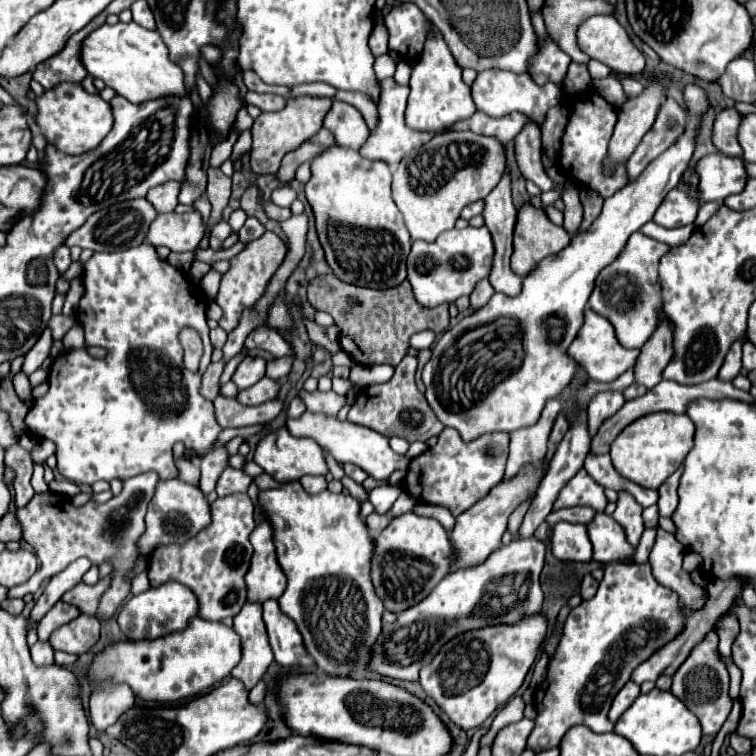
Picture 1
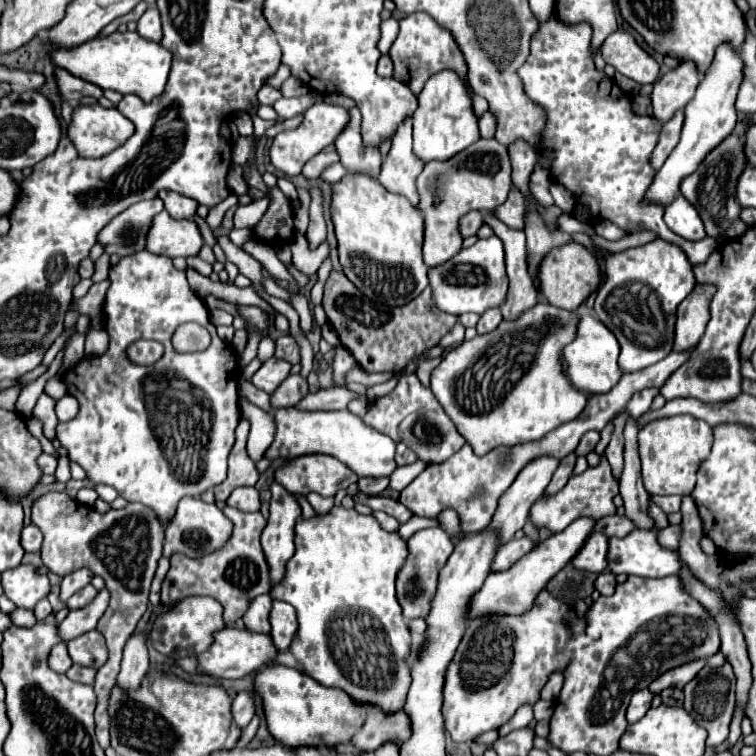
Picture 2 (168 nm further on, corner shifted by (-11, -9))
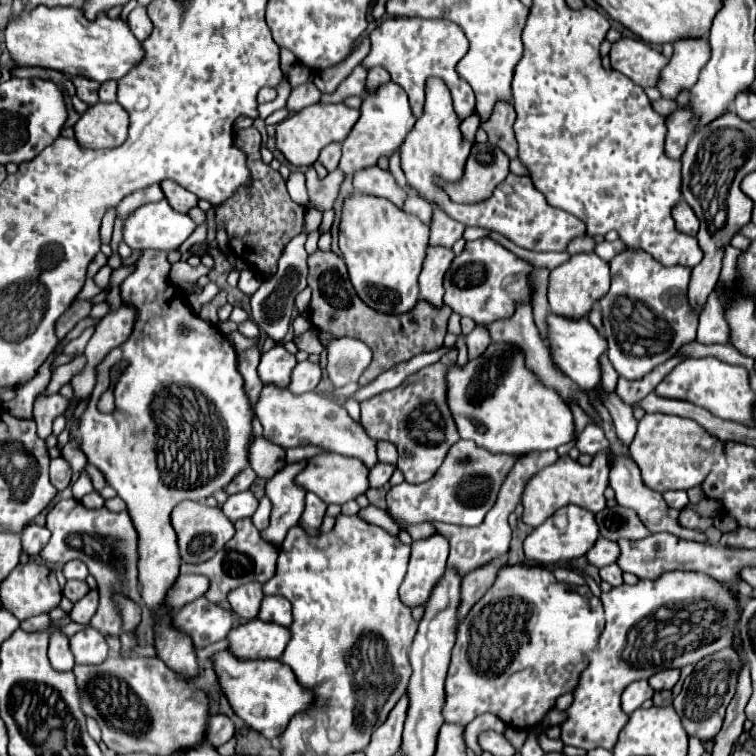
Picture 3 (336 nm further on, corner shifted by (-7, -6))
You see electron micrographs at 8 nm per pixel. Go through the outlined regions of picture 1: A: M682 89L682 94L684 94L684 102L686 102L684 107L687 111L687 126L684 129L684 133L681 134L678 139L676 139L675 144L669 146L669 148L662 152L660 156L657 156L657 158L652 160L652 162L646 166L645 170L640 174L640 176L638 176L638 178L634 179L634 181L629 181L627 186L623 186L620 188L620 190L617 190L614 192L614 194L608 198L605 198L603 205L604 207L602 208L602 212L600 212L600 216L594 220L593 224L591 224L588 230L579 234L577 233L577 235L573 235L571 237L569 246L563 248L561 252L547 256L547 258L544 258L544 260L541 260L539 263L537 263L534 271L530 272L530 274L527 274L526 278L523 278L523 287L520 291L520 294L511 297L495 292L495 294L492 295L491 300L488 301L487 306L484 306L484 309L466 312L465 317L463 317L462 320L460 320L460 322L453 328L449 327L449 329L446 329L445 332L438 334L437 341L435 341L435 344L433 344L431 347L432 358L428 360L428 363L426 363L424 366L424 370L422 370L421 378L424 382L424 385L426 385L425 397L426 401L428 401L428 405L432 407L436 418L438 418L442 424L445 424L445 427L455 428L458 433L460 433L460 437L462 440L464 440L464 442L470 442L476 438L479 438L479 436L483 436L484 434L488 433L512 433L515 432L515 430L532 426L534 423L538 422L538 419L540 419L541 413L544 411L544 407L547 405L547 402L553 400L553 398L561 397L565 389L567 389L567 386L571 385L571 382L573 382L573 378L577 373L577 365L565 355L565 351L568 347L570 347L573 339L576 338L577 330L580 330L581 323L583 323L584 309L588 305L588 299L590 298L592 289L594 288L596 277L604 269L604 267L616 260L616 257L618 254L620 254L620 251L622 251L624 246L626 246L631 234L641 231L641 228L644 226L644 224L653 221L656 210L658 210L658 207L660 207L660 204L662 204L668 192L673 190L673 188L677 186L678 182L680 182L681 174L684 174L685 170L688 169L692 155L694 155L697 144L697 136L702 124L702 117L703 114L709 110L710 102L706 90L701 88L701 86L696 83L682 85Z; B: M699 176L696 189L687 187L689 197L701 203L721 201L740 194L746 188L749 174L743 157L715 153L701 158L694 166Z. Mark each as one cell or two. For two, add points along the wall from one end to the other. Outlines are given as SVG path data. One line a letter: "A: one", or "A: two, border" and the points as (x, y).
A: one
B: one

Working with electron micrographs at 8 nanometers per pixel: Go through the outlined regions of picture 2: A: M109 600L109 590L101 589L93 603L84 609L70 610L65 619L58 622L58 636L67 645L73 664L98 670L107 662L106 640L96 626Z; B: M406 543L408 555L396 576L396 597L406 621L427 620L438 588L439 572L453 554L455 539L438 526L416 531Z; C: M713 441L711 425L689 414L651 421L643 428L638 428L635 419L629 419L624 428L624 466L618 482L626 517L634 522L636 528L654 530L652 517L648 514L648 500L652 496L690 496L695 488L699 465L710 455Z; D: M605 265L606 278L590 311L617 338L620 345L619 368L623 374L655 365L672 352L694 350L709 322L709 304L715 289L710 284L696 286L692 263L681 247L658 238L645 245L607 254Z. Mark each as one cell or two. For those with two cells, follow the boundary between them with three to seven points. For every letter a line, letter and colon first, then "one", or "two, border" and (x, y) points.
A: two, border (95, 628), (78, 634), (66, 644)
B: one
C: two, border (640, 428), (637, 432), (637, 451), (641, 463), (641, 480), (650, 497)
D: two, border (696, 286), (676, 308), (674, 337), (671, 345), (672, 351)

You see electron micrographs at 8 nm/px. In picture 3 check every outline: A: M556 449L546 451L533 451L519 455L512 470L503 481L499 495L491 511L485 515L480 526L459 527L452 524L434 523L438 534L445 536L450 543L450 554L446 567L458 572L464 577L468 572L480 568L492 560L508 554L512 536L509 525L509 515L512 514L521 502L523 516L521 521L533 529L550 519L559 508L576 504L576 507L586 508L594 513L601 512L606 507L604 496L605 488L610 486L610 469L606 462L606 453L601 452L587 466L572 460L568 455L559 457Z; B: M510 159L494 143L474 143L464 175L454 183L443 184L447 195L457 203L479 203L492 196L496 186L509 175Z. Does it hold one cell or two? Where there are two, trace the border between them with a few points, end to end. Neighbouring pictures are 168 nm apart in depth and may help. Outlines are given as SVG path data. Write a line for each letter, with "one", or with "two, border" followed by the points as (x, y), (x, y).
A: two, border (560, 457), (553, 463), (543, 467), (527, 481), (520, 496), (521, 501)
B: one

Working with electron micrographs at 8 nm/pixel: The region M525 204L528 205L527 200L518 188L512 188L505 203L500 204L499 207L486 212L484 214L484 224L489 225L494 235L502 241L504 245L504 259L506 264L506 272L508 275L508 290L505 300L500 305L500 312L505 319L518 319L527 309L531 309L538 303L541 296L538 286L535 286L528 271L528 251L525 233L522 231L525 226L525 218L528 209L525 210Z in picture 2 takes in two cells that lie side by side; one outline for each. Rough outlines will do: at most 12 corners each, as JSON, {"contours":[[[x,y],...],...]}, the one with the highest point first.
{"contours":[[[512,188],[505,203],[492,210],[500,222],[522,230],[528,202]],[[492,212],[484,224],[504,245],[508,290],[500,305],[518,319],[541,298],[528,271],[525,233]]]}

